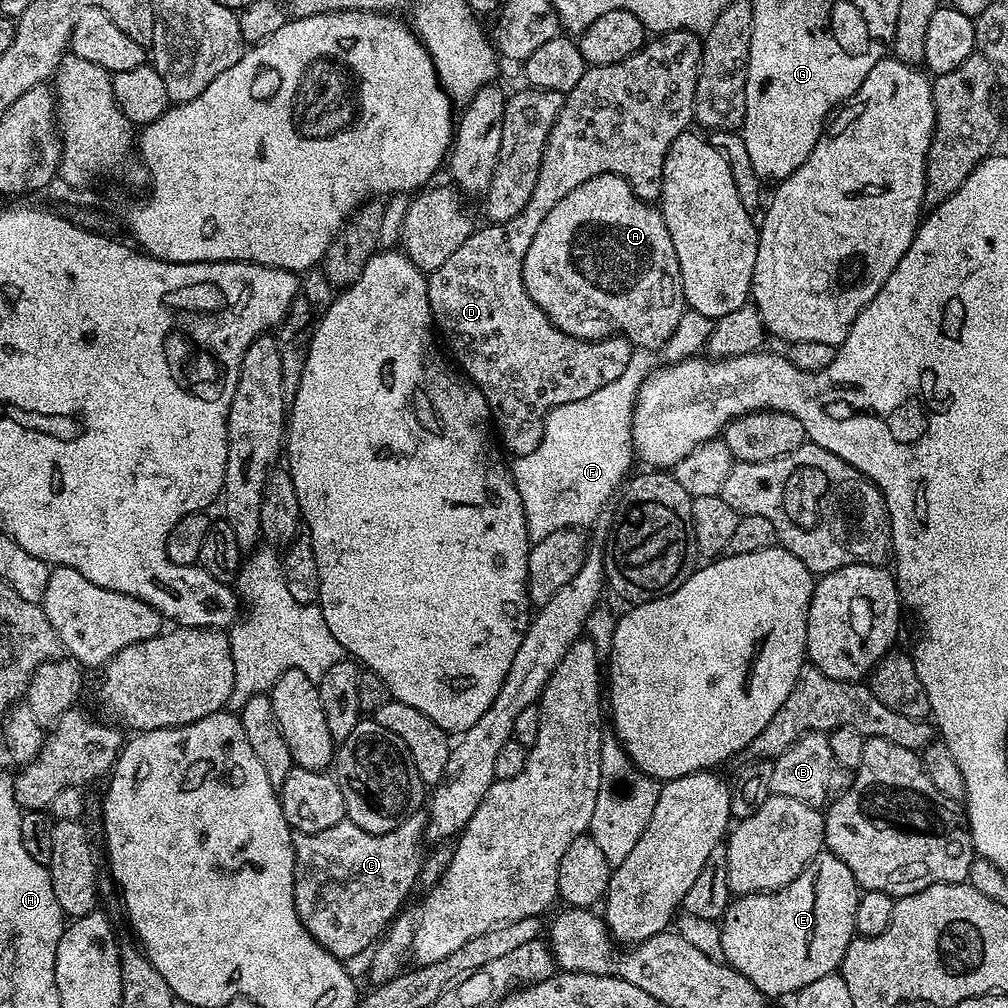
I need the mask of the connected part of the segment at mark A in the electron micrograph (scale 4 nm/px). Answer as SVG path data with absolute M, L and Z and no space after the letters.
M598 174L594 178L582 182L582 186L570 190L570 194L566 194L566 198L561 198L551 208L550 214L546 214L542 226L538 226L538 234L534 234L534 242L530 242L530 250L526 250L526 258L522 262L522 278L526 294L543 310L553 326L564 336L572 336L578 340L607 340L610 336L621 335L632 344L633 349L653 350L652 348L656 348L656 350L660 350L670 338L670 334L674 334L682 314L686 311L678 254L674 254L674 242L670 242L670 230L666 230L664 215L660 212L659 207L636 196L632 185L624 177L614 174Z

